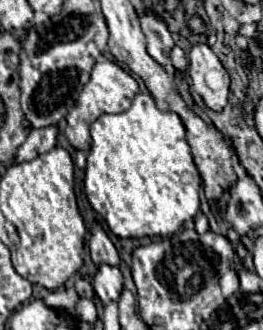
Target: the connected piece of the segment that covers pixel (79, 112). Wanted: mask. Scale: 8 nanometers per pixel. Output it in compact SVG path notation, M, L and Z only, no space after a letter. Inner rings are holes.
M98 61L92 69L92 77L90 81L84 85L84 91L80 93L74 109L70 111L70 115L66 117L68 125L66 125L66 137L72 143L72 147L88 151L90 149L90 123L96 121L100 115L104 113L122 113L126 109L130 109L134 95L138 93L138 83L136 79L124 71L120 65L116 65L114 61Z

